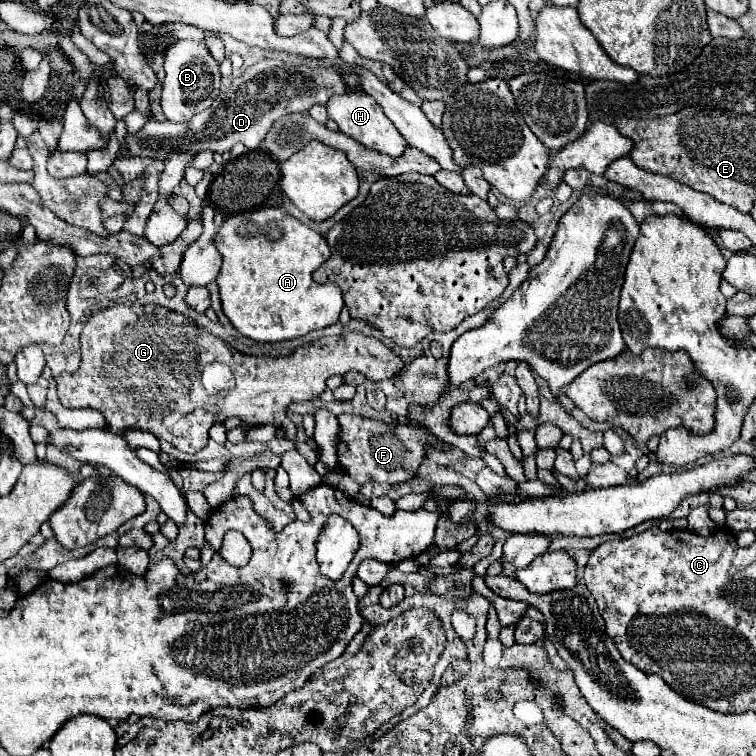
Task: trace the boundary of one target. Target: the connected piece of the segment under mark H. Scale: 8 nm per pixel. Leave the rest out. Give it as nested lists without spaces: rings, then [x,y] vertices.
[[[351,91],[345,95],[333,95],[327,103],[327,111],[329,117],[339,125],[339,131],[343,131],[345,135],[357,139],[359,143],[363,143],[369,149],[381,151],[385,155],[401,155],[401,151],[407,147],[405,139],[401,137],[401,133],[397,131],[397,127],[387,119],[387,115],[383,113],[381,105],[367,93],[363,91]]]

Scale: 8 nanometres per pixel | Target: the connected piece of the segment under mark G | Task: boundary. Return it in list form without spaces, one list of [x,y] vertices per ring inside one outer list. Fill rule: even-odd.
[[[113,305],[107,307],[83,325],[81,333],[81,365],[73,373],[61,373],[55,377],[59,401],[67,409],[89,407],[103,413],[109,423],[109,431],[121,435],[127,429],[141,429],[153,433],[157,439],[173,443],[183,453],[197,453],[209,441],[209,429],[213,423],[223,423],[227,417],[239,417],[247,425],[275,425],[285,431],[287,439],[295,439],[297,427],[291,427],[287,407],[293,401],[311,401],[325,391],[325,381],[331,375],[345,375],[347,371],[359,371],[369,381],[381,381],[395,377],[399,365],[397,355],[379,343],[379,339],[365,337],[363,333],[345,331],[335,337],[323,337],[295,349],[287,357],[255,357],[245,355],[227,345],[217,335],[199,327],[177,311],[169,311],[161,305]]]

